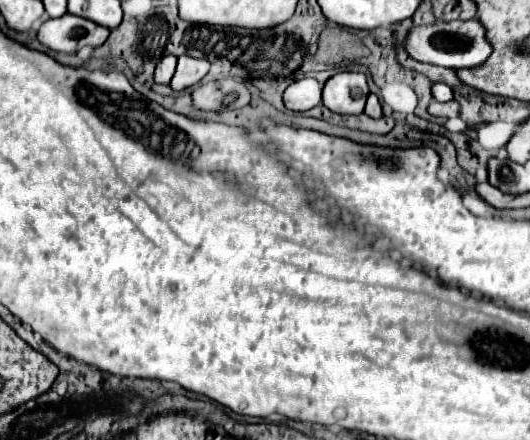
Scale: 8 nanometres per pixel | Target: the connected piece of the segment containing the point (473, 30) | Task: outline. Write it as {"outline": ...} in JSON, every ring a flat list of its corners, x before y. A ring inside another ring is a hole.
{"outline":[[457,20,457,22,435,22,429,26,417,26,411,30,405,48,409,56,419,62,429,62,445,68,477,68,481,66,487,56,491,56,493,46,487,40,485,26,479,20]]}

